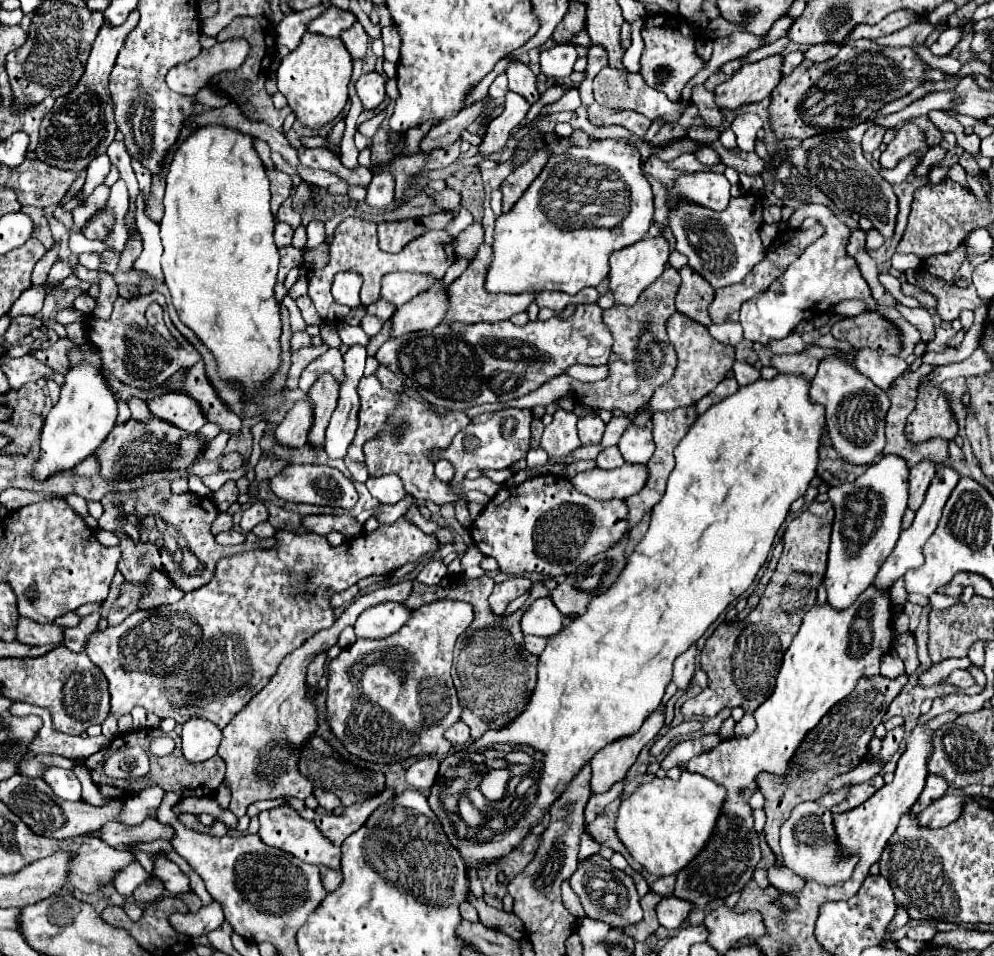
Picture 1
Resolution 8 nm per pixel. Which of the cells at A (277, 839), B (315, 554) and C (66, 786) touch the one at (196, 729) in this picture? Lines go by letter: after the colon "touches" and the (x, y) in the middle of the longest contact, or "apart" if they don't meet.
A: apart
B: touches (206, 720)
C: apart

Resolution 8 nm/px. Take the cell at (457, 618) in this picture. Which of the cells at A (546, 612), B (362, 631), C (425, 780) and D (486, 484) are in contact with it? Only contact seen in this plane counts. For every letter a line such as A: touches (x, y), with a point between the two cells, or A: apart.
A: apart
B: touches (389, 634)
C: touches (432, 754)
D: apart

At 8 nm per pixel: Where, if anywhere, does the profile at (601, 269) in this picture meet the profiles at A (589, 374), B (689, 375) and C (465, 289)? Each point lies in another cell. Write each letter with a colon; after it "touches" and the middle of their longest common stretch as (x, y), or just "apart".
A: apart
B: apart
C: touches (500, 292)

